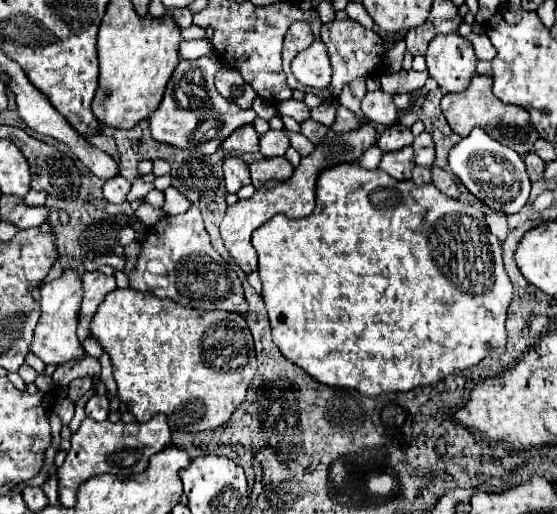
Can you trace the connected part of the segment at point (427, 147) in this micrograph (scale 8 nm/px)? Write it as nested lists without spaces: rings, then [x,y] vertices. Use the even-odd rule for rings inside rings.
[[[422,132],[420,136],[416,136],[412,148],[414,148],[416,164],[432,166],[432,162],[434,162],[434,142],[432,142],[432,136],[428,132]]]

